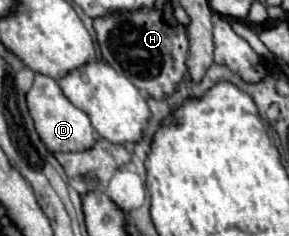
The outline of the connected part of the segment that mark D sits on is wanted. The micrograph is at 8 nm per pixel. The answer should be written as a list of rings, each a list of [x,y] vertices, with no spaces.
[[[36,74],[34,84],[26,94],[26,104],[28,104],[28,112],[34,120],[36,132],[40,136],[40,140],[48,146],[50,152],[78,152],[78,150],[86,150],[94,144],[94,130],[90,126],[86,112],[82,112],[80,108],[76,108],[74,104],[70,104],[66,100],[66,96],[62,94],[62,90],[58,88],[54,78]]]

